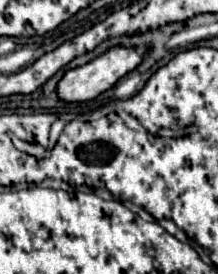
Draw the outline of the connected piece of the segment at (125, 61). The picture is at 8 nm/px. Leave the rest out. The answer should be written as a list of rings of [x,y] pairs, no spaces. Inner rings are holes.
[[[124,45],[110,47],[108,51],[104,51],[90,63],[66,71],[66,75],[58,83],[58,97],[64,101],[90,101],[90,99],[98,97],[100,93],[112,89],[116,85],[116,81],[122,79],[126,73],[134,71],[144,61],[144,57],[146,57],[146,53],[138,53],[134,47],[124,47]]]

